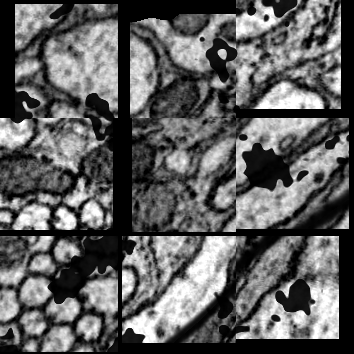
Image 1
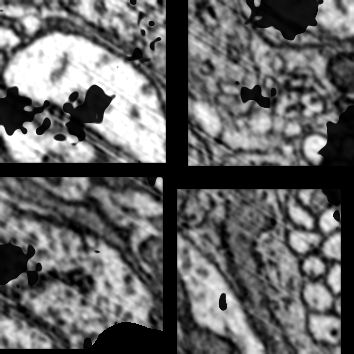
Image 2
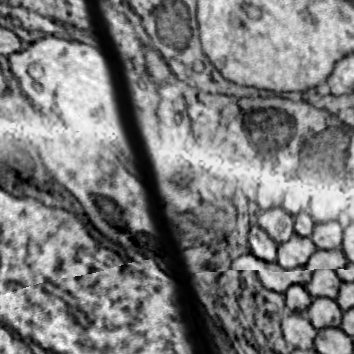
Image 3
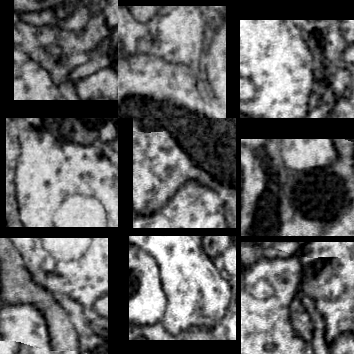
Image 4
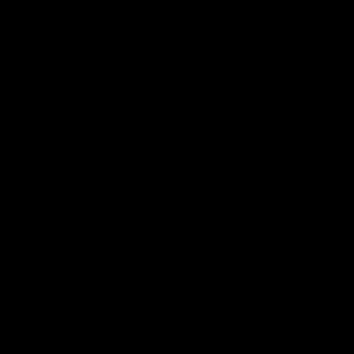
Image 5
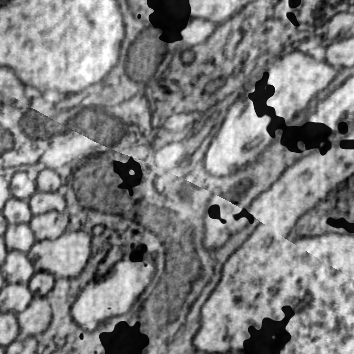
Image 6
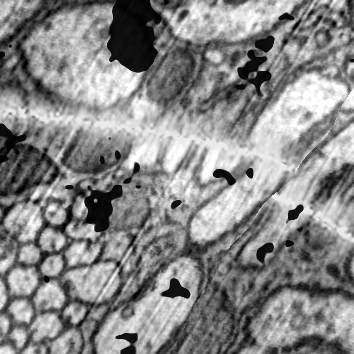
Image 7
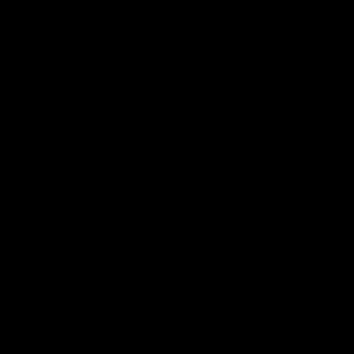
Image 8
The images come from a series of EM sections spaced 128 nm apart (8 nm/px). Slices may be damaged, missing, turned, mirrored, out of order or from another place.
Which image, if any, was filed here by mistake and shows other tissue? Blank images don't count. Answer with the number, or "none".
4

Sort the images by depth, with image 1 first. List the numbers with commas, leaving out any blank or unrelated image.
1, 7, 6, 3, 2

